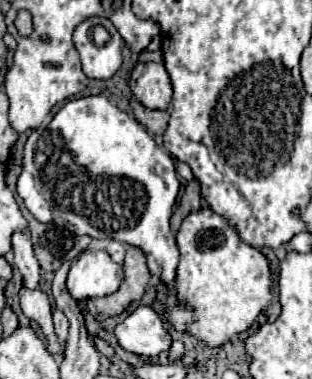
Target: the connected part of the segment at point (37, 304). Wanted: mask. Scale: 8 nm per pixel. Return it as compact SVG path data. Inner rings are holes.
M21 286L21 292L19 292L19 302L21 302L21 310L27 318L33 318L45 338L47 338L47 350L51 354L61 354L61 346L57 342L57 336L53 332L53 320L51 320L51 304L49 304L49 296L47 292L43 290L43 286L37 286L37 288L27 288L27 286Z

